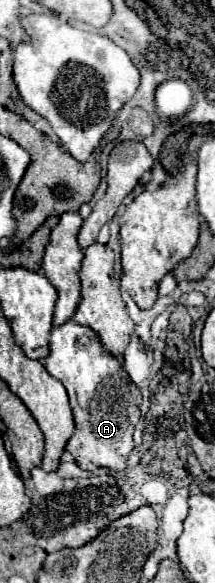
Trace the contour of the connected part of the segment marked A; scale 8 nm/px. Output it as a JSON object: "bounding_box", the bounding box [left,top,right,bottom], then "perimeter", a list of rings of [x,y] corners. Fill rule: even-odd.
{"bounding_box":[45,320,142,472],"perimeter":[[[73,320],[63,326],[55,326],[49,338],[49,356],[45,368],[55,376],[69,394],[71,410],[75,416],[75,434],[67,442],[67,450],[83,470],[95,470],[99,466],[115,472],[127,468],[127,456],[133,450],[133,428],[139,422],[139,406],[142,395],[139,388],[129,380],[117,358],[109,356],[97,334]],[[109,376],[109,384],[103,380]]]}

